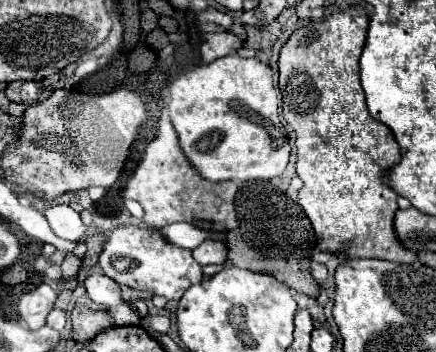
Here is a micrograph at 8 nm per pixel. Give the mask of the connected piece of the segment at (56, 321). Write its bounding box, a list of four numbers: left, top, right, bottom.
[48,309,66,331]

